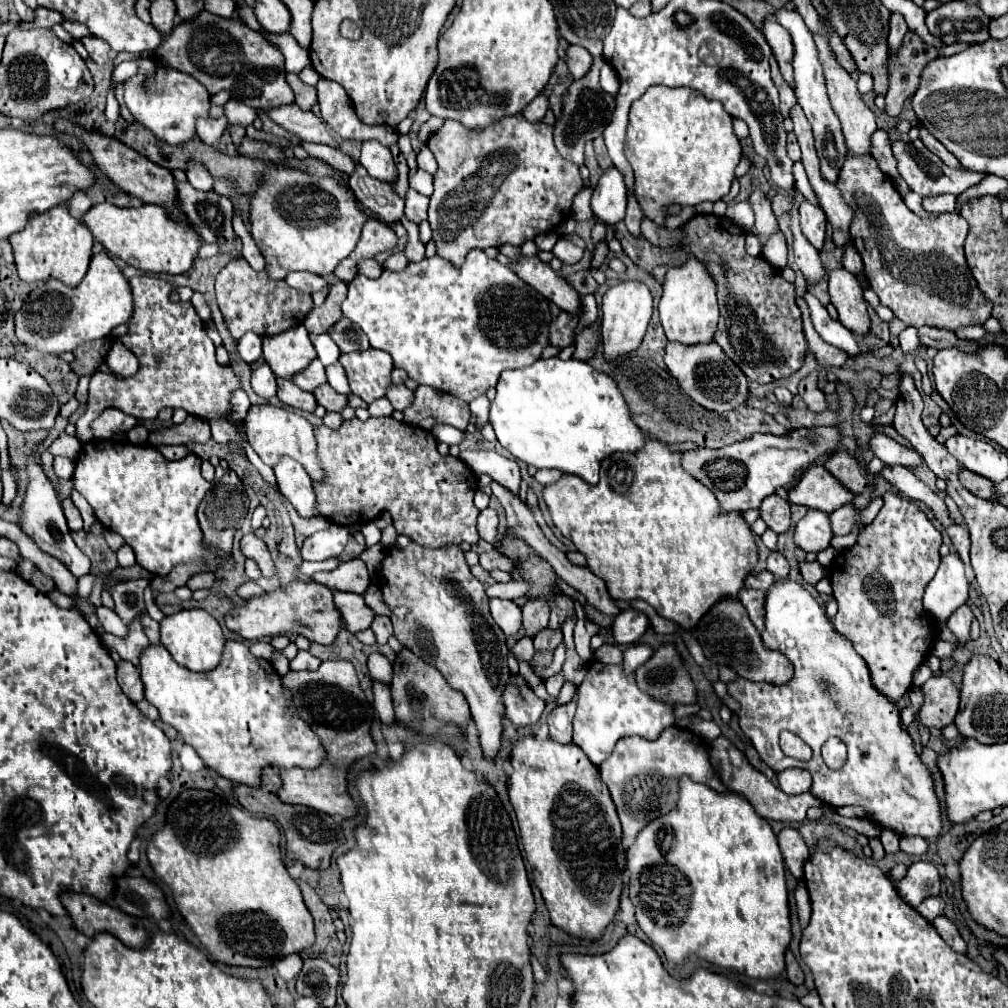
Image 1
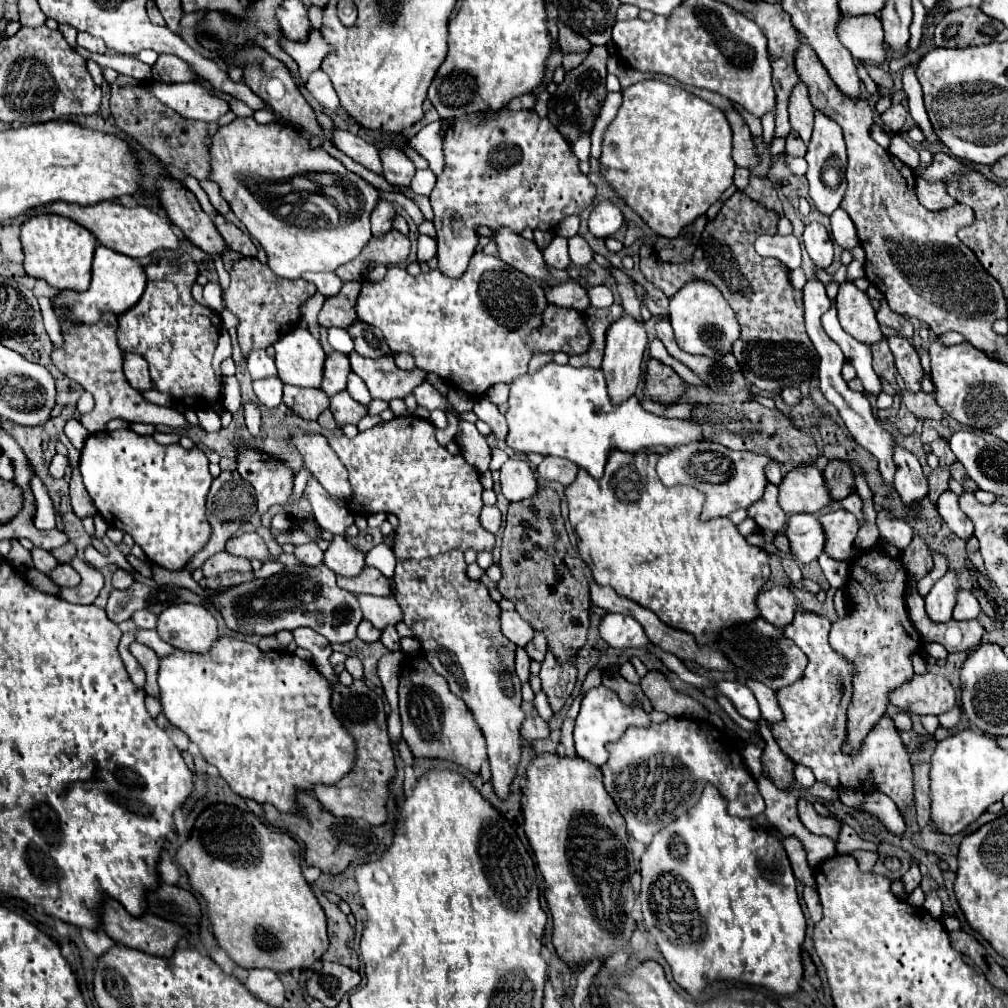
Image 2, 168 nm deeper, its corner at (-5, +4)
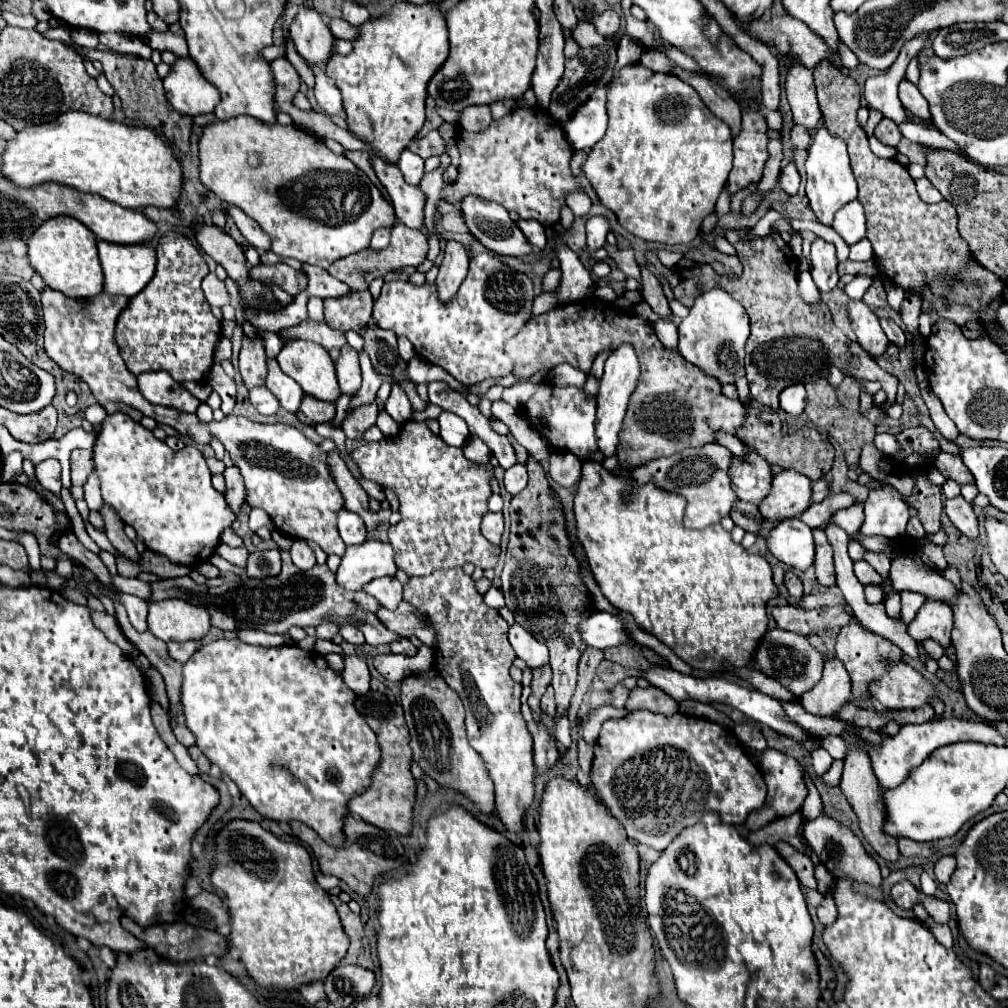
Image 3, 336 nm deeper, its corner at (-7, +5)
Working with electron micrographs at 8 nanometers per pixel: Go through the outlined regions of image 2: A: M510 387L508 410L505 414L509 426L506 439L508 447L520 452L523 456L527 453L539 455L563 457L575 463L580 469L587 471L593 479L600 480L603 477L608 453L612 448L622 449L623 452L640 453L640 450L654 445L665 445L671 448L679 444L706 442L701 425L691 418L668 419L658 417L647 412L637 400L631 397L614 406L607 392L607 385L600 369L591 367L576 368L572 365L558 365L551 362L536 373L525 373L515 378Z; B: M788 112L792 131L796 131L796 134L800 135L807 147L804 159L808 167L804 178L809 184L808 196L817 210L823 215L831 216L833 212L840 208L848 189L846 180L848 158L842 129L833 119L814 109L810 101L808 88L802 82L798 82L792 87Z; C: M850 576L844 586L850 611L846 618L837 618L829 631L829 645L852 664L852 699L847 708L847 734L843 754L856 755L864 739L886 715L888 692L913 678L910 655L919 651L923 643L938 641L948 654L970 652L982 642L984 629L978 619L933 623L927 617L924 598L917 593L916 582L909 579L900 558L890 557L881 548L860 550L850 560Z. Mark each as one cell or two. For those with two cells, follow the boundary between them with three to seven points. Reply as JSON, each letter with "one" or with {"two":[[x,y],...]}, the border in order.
{"A":"one","B":{"two":[[816,111],[814,113],[812,132],[807,144]]},"C":{"two":[[909,579],[905,589],[904,600],[906,613],[923,642]]}}

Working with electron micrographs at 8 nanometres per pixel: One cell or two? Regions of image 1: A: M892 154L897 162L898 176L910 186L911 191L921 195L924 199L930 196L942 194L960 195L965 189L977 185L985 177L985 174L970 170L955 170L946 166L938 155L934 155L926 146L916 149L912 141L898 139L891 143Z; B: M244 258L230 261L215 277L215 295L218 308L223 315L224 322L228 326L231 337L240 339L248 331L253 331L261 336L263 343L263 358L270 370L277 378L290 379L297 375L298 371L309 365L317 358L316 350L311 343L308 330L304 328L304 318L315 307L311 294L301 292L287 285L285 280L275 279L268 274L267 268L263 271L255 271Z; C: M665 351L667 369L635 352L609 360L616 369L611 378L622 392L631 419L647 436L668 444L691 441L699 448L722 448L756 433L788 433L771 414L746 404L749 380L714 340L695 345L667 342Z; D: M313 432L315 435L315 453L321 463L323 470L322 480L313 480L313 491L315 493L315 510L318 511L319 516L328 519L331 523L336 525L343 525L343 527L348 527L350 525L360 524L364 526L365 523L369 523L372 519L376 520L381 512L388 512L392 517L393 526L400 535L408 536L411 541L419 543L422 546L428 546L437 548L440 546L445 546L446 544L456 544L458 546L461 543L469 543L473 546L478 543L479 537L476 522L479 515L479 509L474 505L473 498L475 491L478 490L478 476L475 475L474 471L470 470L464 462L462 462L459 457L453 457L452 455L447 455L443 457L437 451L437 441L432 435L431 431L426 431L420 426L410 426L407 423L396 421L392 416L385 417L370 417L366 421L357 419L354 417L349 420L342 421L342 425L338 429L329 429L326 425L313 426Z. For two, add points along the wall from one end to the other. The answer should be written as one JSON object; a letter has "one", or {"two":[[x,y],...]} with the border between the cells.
{"A":"one","B":{"two":[[302,324],[289,326],[273,334],[261,336]]},"C":{"two":[[666,370],[695,402],[707,410],[721,414],[736,406],[745,404]]},"D":"one"}

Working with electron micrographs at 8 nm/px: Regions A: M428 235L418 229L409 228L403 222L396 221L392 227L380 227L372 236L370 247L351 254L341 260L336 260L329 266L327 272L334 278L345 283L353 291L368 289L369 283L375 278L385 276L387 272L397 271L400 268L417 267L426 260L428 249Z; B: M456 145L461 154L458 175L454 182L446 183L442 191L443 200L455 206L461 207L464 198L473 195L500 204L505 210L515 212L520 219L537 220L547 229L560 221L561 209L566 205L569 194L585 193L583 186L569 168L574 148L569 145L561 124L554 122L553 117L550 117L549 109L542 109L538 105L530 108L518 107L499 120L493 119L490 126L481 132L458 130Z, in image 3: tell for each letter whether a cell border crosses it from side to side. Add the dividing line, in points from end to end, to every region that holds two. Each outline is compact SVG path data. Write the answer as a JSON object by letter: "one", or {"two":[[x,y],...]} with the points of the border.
{"A":{"two":[[392,227],[386,247],[383,249],[373,249],[370,247]]},"B":"one"}

